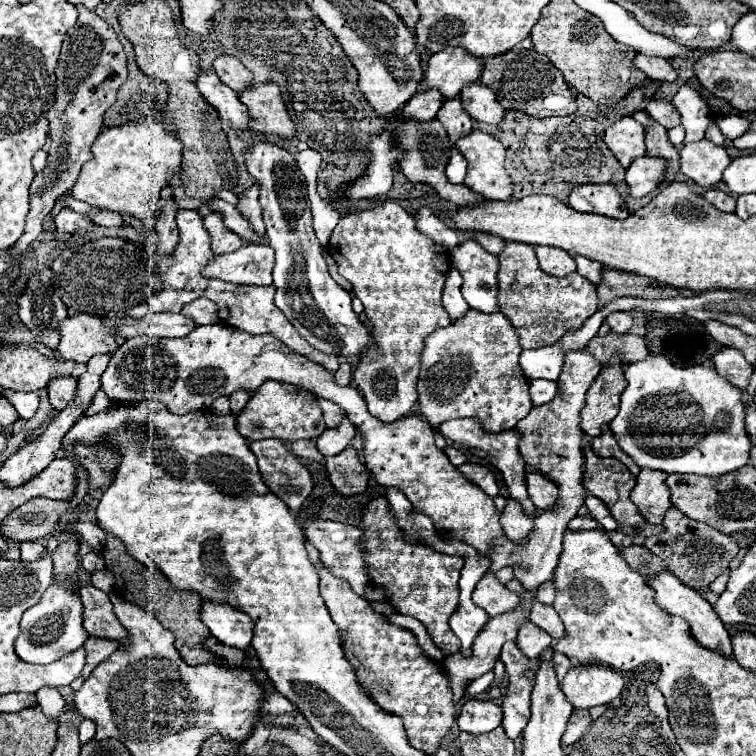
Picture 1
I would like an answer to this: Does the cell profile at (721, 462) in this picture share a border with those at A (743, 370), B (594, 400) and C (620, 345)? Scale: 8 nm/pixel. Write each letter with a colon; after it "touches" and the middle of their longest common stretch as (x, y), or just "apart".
A: touches (724, 378)
B: touches (621, 394)
C: touches (636, 361)

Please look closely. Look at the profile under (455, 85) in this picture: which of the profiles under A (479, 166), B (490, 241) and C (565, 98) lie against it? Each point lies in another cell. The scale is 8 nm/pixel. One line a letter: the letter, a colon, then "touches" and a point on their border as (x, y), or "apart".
A: apart
B: apart
C: touches (482, 70)

